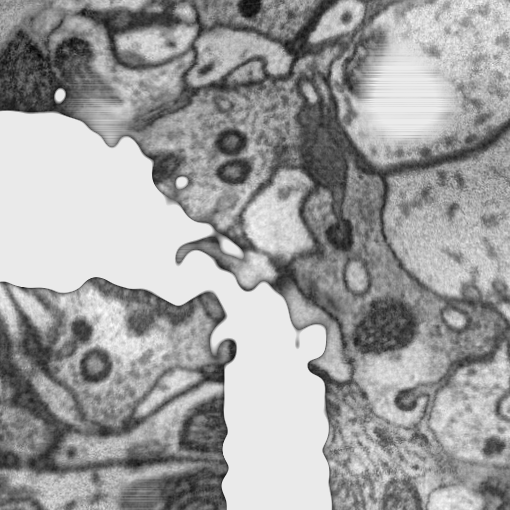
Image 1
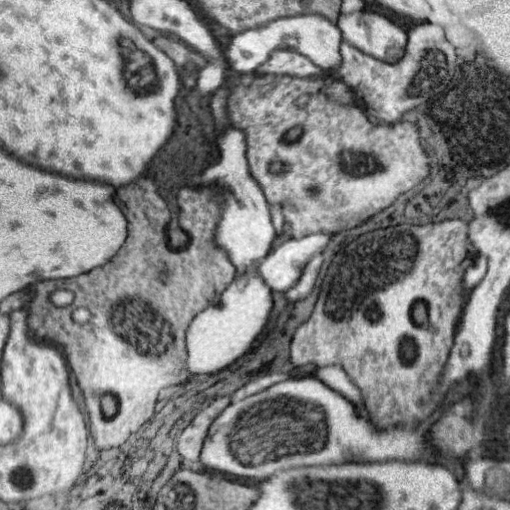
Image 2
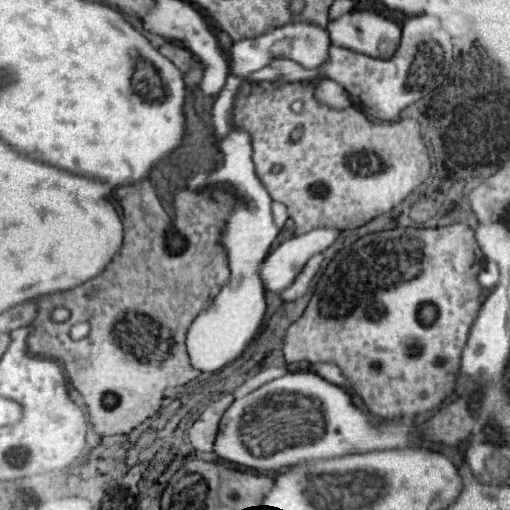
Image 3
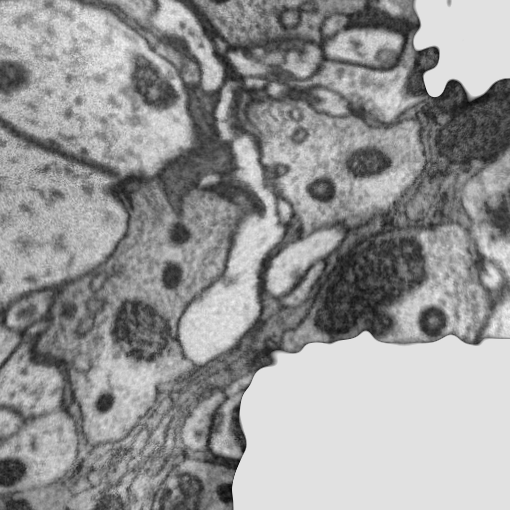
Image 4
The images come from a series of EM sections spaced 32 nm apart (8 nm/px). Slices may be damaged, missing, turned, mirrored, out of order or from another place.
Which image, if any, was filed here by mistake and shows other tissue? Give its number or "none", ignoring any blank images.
none

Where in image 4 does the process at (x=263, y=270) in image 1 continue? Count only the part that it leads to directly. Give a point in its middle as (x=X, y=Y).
(x=286, y=268)

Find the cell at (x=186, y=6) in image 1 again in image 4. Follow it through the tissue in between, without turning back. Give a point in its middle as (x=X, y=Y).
(x=333, y=24)

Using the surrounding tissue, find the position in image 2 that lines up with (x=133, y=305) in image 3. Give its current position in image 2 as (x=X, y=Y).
(x=135, y=293)

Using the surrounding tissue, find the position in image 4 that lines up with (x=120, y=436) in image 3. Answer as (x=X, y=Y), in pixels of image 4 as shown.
(x=110, y=443)

